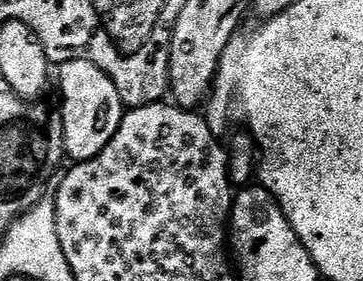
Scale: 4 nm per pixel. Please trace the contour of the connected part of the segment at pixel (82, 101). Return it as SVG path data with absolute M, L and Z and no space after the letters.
M75 59L63 64L60 71L60 95L64 98L64 153L69 160L93 159L110 145L110 137L118 133L118 125L124 119L124 102L118 97L118 89L102 69L90 61Z

